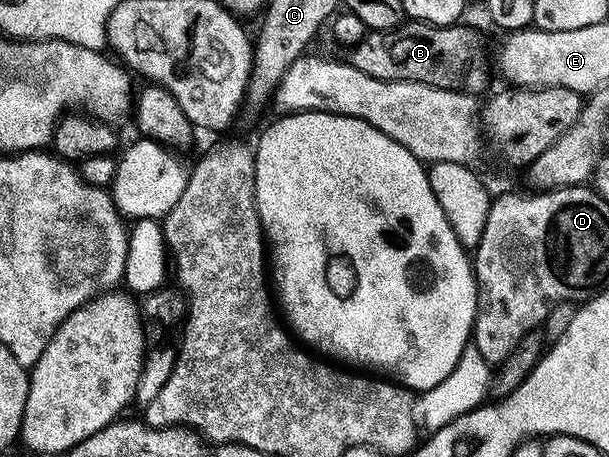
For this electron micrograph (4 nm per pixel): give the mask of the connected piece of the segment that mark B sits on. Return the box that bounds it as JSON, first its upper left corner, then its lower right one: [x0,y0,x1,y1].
[347,21,489,93]

